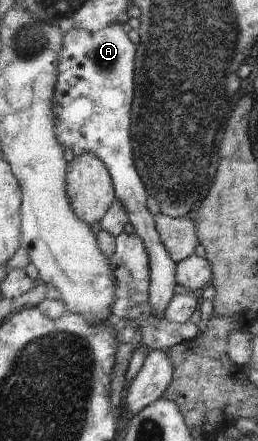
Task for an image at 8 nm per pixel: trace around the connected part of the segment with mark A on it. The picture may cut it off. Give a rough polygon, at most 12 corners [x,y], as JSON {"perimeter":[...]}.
{"perimeter":[[120,22],[66,34],[57,137],[110,168],[167,319],[178,263],[159,235],[131,127],[138,45]]}

